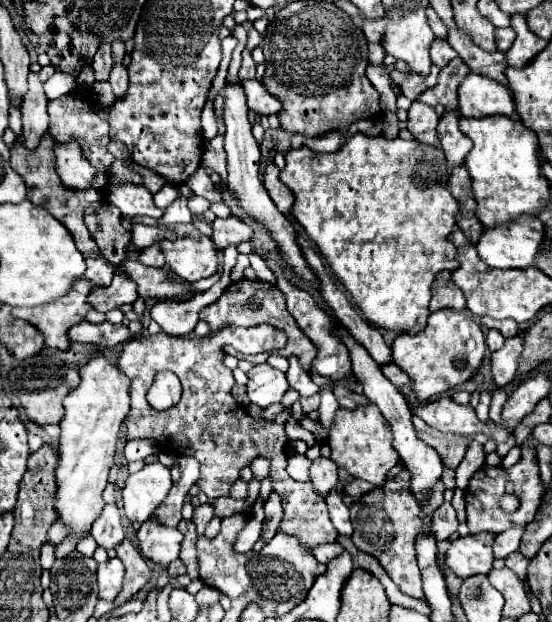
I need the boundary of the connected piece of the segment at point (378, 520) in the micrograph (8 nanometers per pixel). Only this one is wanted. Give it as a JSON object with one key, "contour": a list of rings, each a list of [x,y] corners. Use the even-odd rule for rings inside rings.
{"contour":[[[402,469],[394,479],[374,487],[370,493],[362,495],[354,501],[350,507],[350,521],[354,525],[352,541],[354,545],[376,557],[380,565],[386,569],[386,573],[392,577],[392,581],[400,587],[402,593],[420,599],[426,603],[426,597],[422,593],[422,581],[420,581],[420,569],[416,563],[416,537],[420,533],[430,531],[430,517],[444,501],[444,483],[439,479],[432,488],[426,501],[418,501],[410,489],[410,473]]]}

